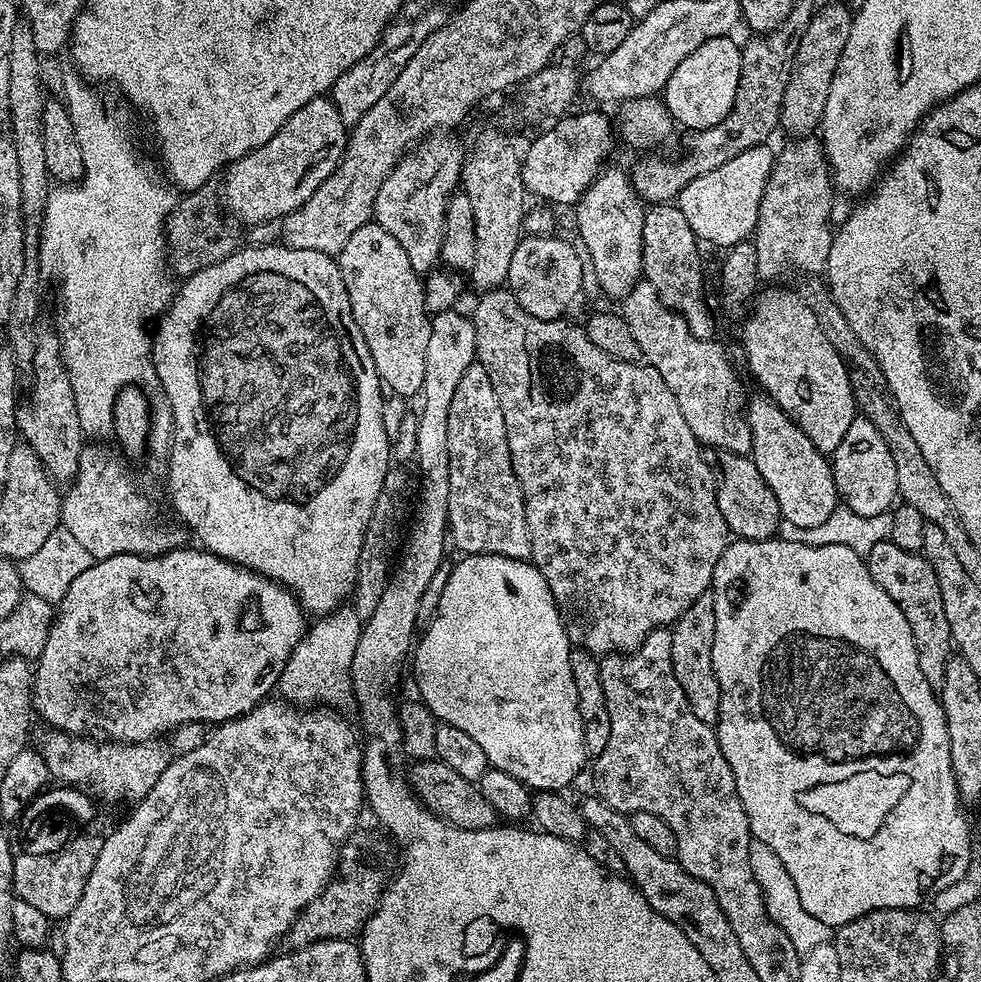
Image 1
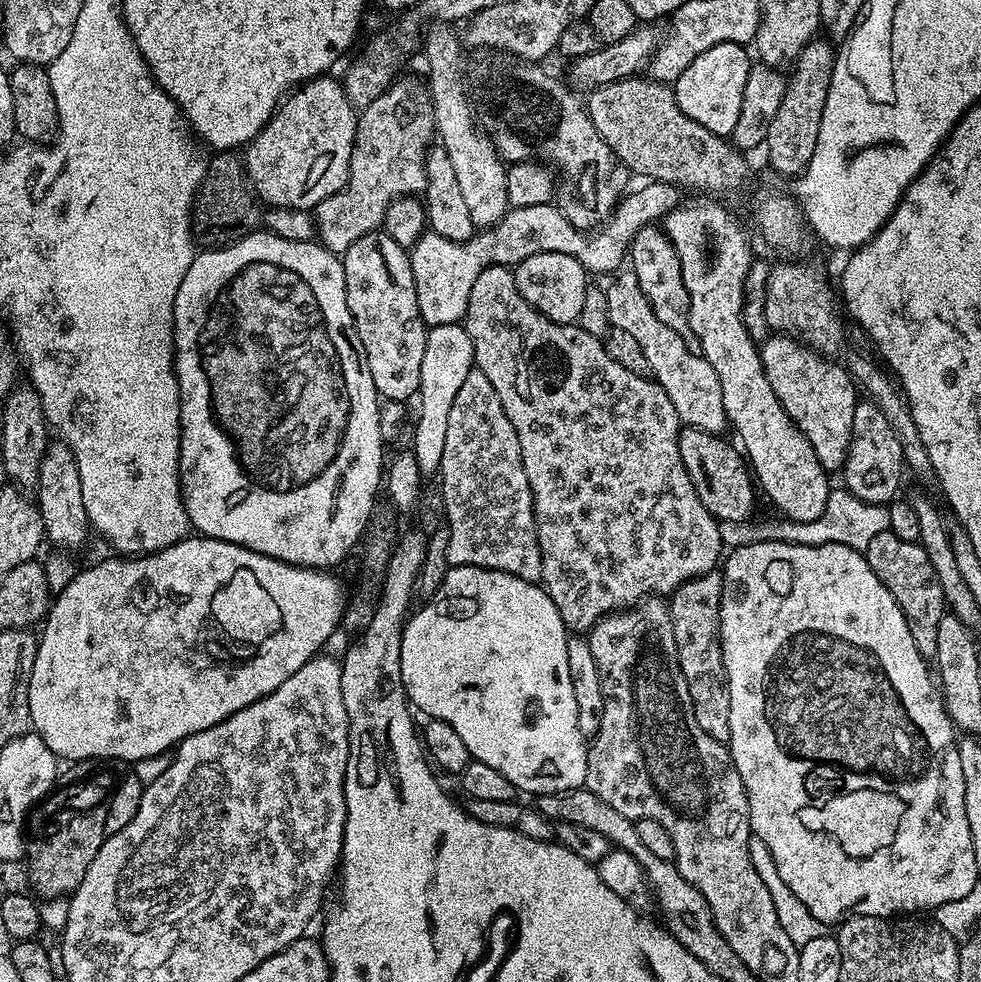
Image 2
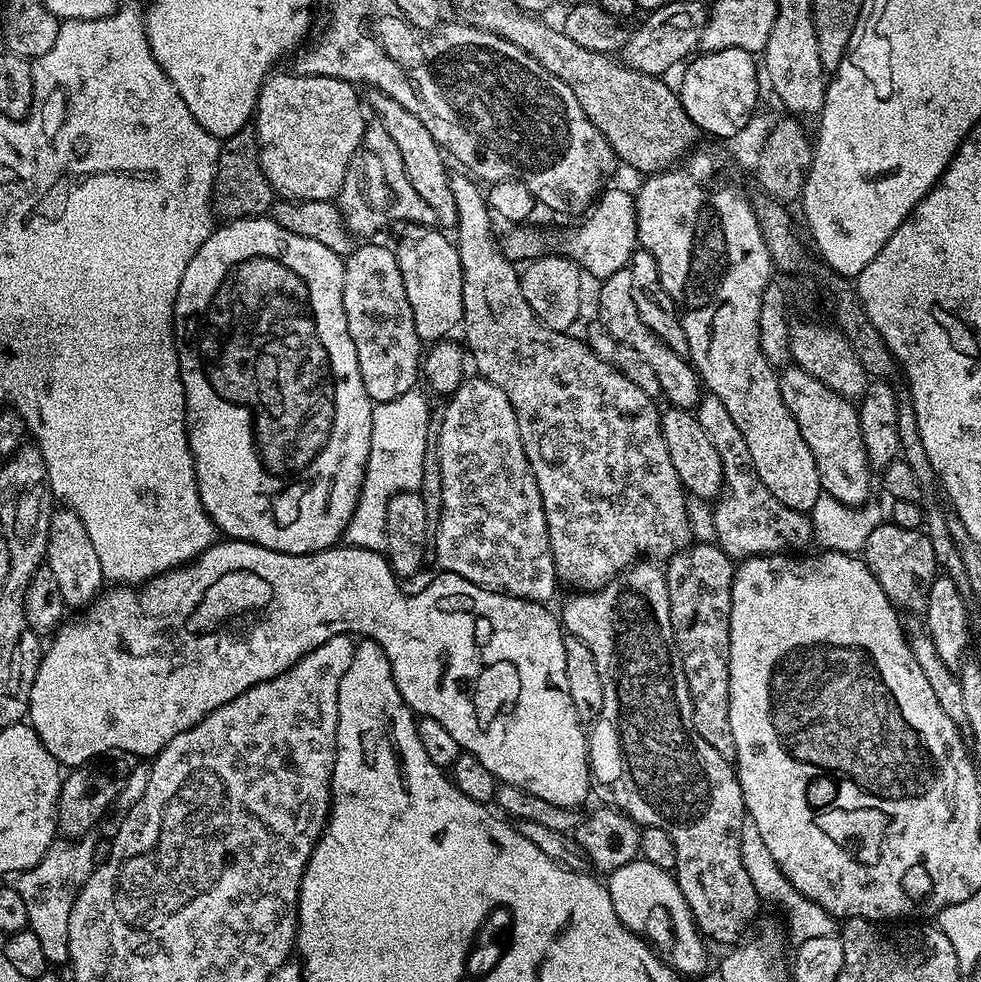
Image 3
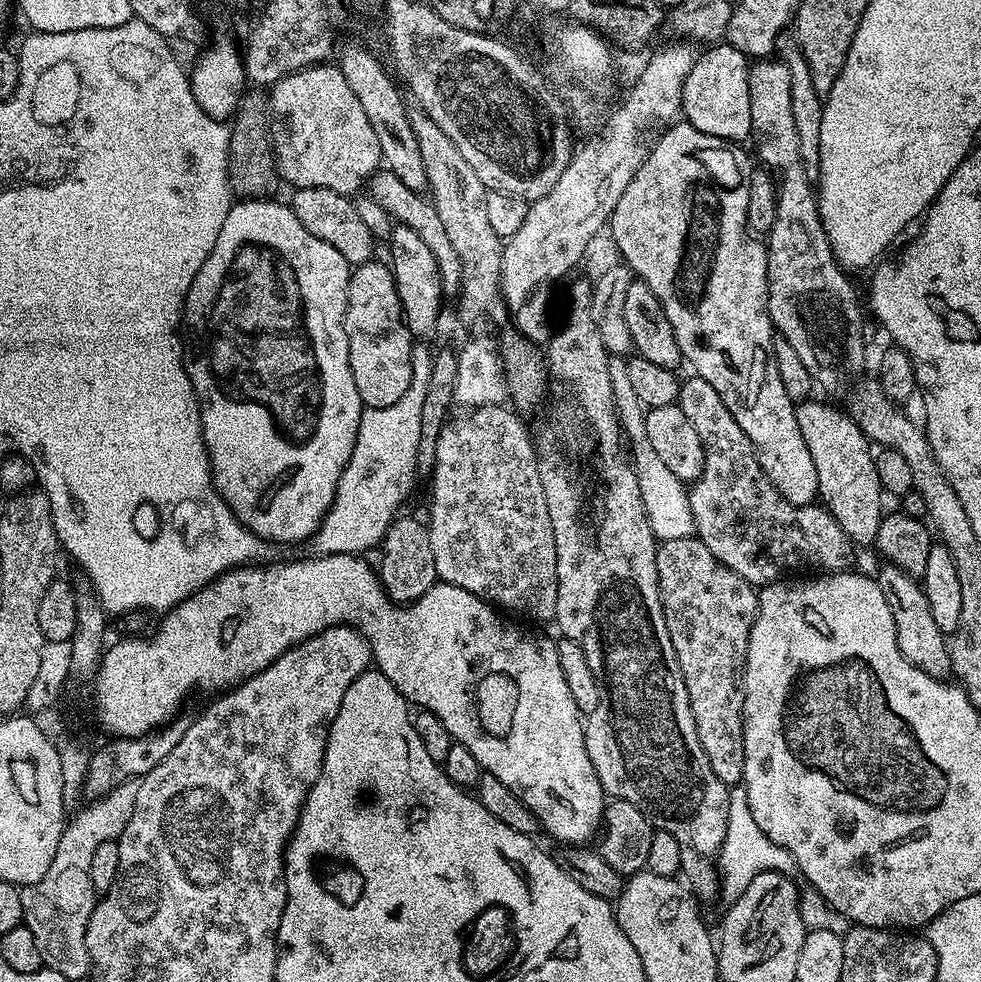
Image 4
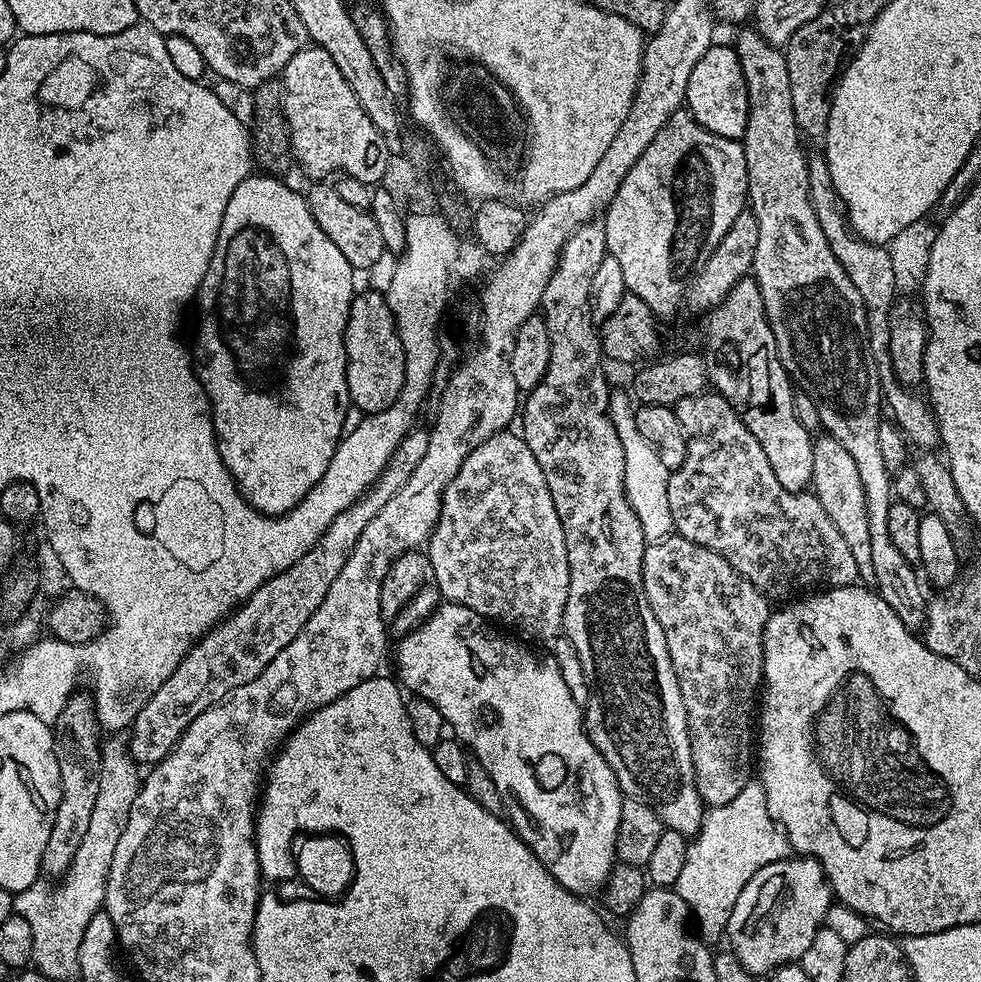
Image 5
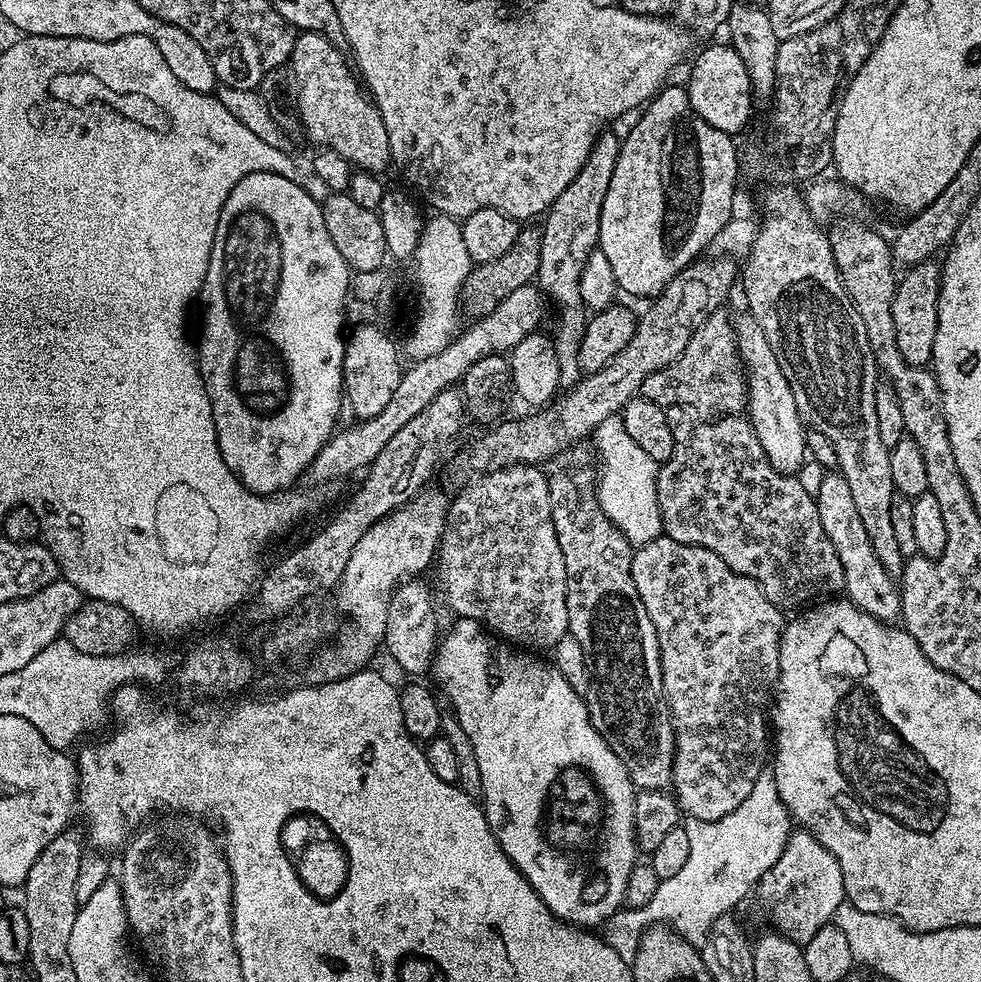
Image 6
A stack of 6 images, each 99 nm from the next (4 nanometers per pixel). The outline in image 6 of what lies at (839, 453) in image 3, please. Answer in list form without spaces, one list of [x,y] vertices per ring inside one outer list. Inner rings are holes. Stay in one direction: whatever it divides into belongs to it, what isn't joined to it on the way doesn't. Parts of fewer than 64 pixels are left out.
[[[838,470],[823,473],[820,485],[814,488],[814,499],[818,518],[822,518],[822,530],[826,530],[826,538],[834,542],[834,550],[838,550],[838,562],[842,562],[844,575],[843,595],[852,601],[858,610],[870,614],[885,622],[896,622],[900,615],[900,589],[897,581],[878,562],[874,554],[874,546],[870,546],[870,538],[862,527],[862,517],[854,507],[854,497],[850,494],[850,485]]]

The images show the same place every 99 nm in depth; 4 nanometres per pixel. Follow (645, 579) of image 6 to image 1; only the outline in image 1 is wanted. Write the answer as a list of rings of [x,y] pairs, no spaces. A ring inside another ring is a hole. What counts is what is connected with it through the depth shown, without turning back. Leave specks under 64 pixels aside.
[[[711,591],[703,592],[698,602],[692,603],[690,610],[671,625],[670,631],[674,678],[678,678],[678,686],[682,686],[682,694],[686,694],[690,710],[694,710],[694,718],[715,725],[720,719],[722,690],[718,686],[718,674],[714,674],[714,598]]]

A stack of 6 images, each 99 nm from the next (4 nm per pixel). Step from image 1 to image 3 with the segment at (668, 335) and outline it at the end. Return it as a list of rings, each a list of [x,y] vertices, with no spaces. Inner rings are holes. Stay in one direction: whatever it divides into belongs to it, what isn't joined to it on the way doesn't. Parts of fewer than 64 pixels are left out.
[[[624,267],[615,271],[611,276],[599,281],[598,287],[600,287],[600,297],[596,300],[596,312],[600,315],[597,316],[598,323],[616,339],[617,344],[628,344],[634,350],[638,350],[638,354],[642,354],[646,362],[650,362],[654,374],[658,374],[663,399],[668,399],[667,403],[671,407],[695,409],[702,395],[702,381],[697,376],[696,369],[685,357],[670,350],[670,346],[666,346],[666,342],[662,342],[662,338],[658,338],[654,330],[646,326],[646,322],[642,322],[638,315],[638,306],[634,306],[630,270]]]

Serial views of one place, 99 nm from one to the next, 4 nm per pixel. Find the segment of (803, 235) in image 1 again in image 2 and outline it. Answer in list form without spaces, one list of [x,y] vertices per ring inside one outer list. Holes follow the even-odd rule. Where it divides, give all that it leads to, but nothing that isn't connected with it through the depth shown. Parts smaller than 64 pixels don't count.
[[[783,261],[769,269],[766,288],[766,320],[769,329],[794,336],[821,355],[834,356],[844,342],[840,320],[834,310],[832,290],[823,270],[814,264]]]

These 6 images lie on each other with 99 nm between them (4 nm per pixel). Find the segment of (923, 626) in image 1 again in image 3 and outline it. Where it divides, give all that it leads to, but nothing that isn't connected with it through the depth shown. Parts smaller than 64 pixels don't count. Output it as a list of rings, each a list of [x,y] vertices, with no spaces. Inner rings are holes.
[[[883,522],[871,531],[862,551],[862,559],[870,574],[874,574],[878,586],[882,586],[888,601],[895,604],[901,613],[922,614],[926,610],[930,586],[934,586],[934,578],[938,575],[938,565],[934,548],[921,529],[904,530],[897,524]]]

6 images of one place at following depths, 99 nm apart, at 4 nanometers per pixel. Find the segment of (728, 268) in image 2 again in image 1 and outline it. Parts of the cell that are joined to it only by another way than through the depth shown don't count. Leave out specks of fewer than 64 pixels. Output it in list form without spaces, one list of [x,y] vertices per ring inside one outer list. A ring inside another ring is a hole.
[[[766,394],[747,401],[746,415],[752,435],[751,458],[758,474],[774,490],[783,519],[797,526],[819,526],[838,507],[834,474],[829,457],[810,442],[810,438]]]

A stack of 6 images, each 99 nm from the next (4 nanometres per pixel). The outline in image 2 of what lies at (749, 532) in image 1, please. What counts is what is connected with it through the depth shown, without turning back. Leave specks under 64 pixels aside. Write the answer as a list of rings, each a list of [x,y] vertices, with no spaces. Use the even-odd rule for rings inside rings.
[[[681,427],[678,446],[682,454],[682,466],[686,466],[686,474],[690,474],[690,482],[694,482],[694,490],[698,498],[702,498],[702,506],[706,506],[712,516],[719,521],[747,521],[756,508],[758,492],[742,459],[741,449],[735,443],[727,444],[724,438],[714,432]]]

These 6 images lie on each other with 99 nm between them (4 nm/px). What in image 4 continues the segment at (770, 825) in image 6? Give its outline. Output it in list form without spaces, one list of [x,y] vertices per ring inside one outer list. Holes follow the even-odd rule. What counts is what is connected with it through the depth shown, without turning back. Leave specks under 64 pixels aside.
[[[743,786],[733,787],[728,794],[726,838],[720,843],[720,855],[718,857],[719,895],[721,897],[725,896],[725,901],[728,902],[737,900],[746,890],[746,886],[750,886],[750,882],[754,882],[754,878],[758,874],[762,874],[763,872],[787,873],[789,871],[788,868],[790,868],[790,857],[786,849],[774,842],[770,842],[770,838],[766,838],[766,834],[762,834],[762,829],[758,827],[758,822],[754,822],[754,814],[750,810],[750,802],[746,798],[746,790]]]

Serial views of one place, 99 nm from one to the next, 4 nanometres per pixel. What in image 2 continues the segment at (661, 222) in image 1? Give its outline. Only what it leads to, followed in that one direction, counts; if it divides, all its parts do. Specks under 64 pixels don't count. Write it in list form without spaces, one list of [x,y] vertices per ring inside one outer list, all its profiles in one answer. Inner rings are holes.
[[[655,223],[644,225],[636,234],[630,245],[630,270],[638,278],[638,286],[642,286],[642,294],[646,294],[646,302],[658,314],[661,322],[666,322],[674,334],[686,342],[686,350],[700,351],[700,339],[690,327],[688,317],[688,295],[686,286],[682,282],[682,266],[678,262],[676,247],[670,242],[670,238],[664,232],[663,227]]]

